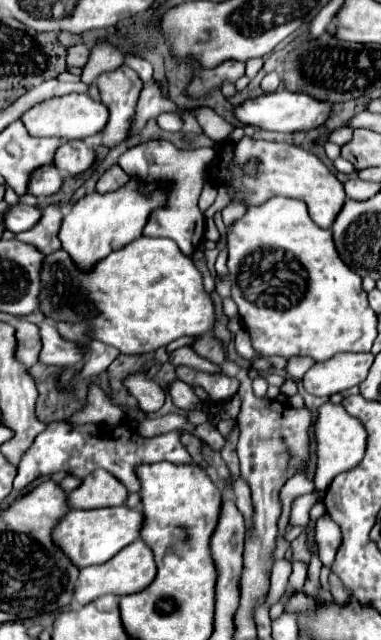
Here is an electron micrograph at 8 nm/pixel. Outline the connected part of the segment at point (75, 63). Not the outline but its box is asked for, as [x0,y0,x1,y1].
[66,45,90,67]

